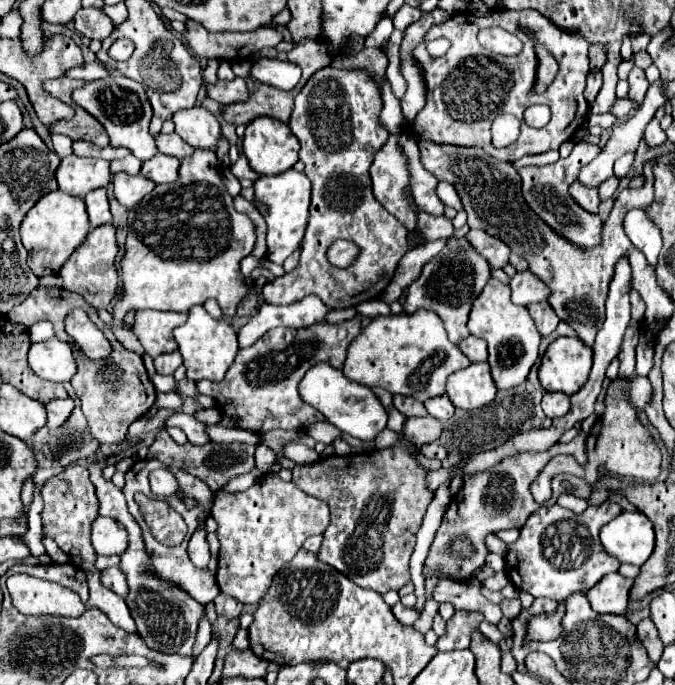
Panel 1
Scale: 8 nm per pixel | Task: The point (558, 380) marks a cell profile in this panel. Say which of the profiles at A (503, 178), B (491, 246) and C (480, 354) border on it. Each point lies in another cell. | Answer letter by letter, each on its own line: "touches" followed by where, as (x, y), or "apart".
A: touches (584, 341)
B: apart
C: apart

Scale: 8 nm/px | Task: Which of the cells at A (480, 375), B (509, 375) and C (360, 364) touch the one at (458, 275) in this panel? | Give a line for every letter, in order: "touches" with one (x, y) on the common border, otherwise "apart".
A: apart
B: touches (472, 304)
C: touches (439, 318)

